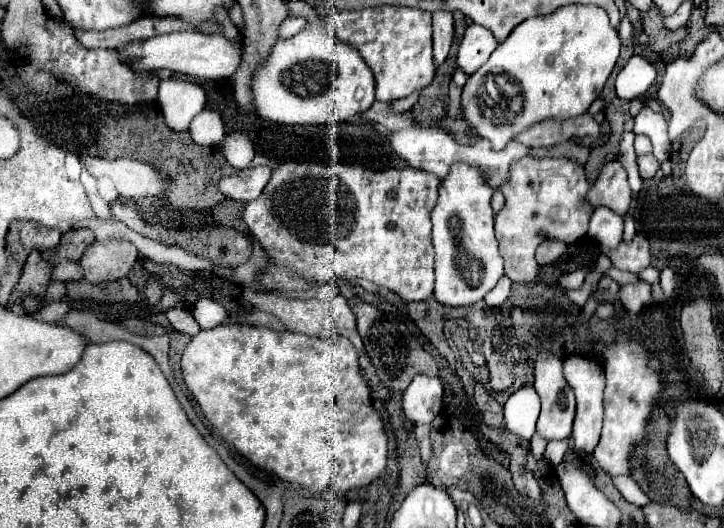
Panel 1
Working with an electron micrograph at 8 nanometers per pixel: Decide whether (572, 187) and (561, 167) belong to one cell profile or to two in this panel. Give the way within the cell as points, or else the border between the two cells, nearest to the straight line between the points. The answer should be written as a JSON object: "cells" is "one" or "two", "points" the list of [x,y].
{"cells":"one","points":[[572,181]]}

